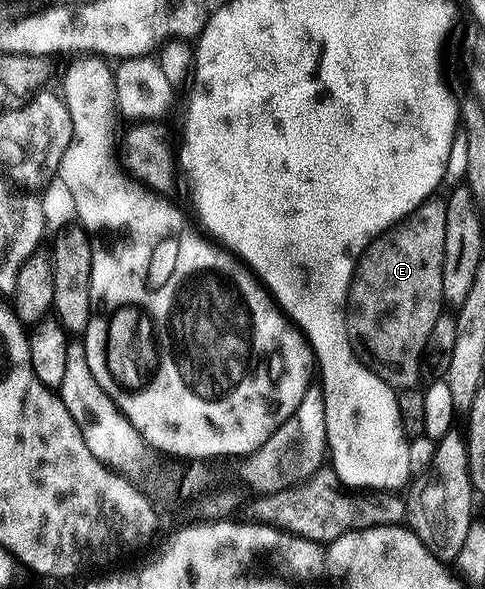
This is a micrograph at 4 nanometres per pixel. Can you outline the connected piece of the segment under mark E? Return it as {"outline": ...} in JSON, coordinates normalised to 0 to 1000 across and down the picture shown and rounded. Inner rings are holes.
{"outline":[[[899,338],[876,340],[823,380],[759,413],[718,489],[722,587],[748,618],[819,662],[868,650],[878,581],[918,514],[911,452],[922,350],[913,338]]]}

